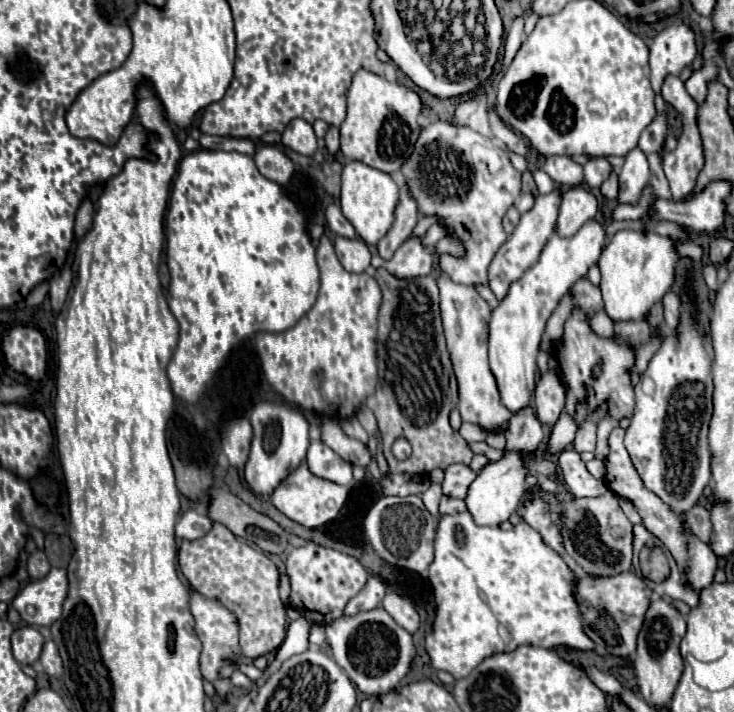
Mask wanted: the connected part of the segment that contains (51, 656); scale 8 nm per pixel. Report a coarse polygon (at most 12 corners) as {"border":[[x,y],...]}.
{"border":[[47,640],[41,664],[49,676],[63,674],[57,644]]}

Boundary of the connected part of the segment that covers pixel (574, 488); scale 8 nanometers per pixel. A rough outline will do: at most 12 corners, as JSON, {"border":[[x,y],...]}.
{"border":[[563,450],[563,480],[577,498],[601,496],[607,490],[587,472],[579,452]]}

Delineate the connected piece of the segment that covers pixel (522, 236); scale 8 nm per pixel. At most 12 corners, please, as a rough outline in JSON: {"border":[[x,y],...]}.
{"border":[[561,188],[537,196],[489,266],[497,300],[555,232]]}

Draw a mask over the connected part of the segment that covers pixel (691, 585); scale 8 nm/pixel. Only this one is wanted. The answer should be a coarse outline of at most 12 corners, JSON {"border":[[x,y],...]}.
{"border":[[625,430],[609,436],[605,484],[633,502],[685,586],[713,584],[717,558],[637,474]]}

